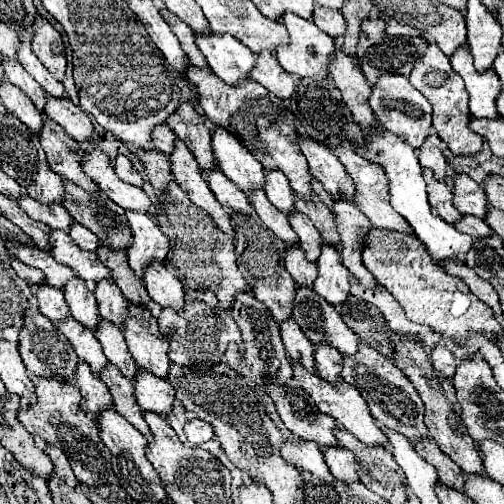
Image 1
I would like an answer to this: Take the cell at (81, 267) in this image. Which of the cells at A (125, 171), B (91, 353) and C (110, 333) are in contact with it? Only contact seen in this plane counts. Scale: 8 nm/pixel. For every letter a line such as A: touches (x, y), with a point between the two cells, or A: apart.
A: apart
B: apart
C: apart

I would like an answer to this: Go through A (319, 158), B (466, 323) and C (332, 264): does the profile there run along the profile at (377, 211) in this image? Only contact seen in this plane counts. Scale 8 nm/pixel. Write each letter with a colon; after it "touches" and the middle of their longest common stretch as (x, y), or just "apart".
A: touches (345, 170)
B: touches (392, 230)
C: apart

